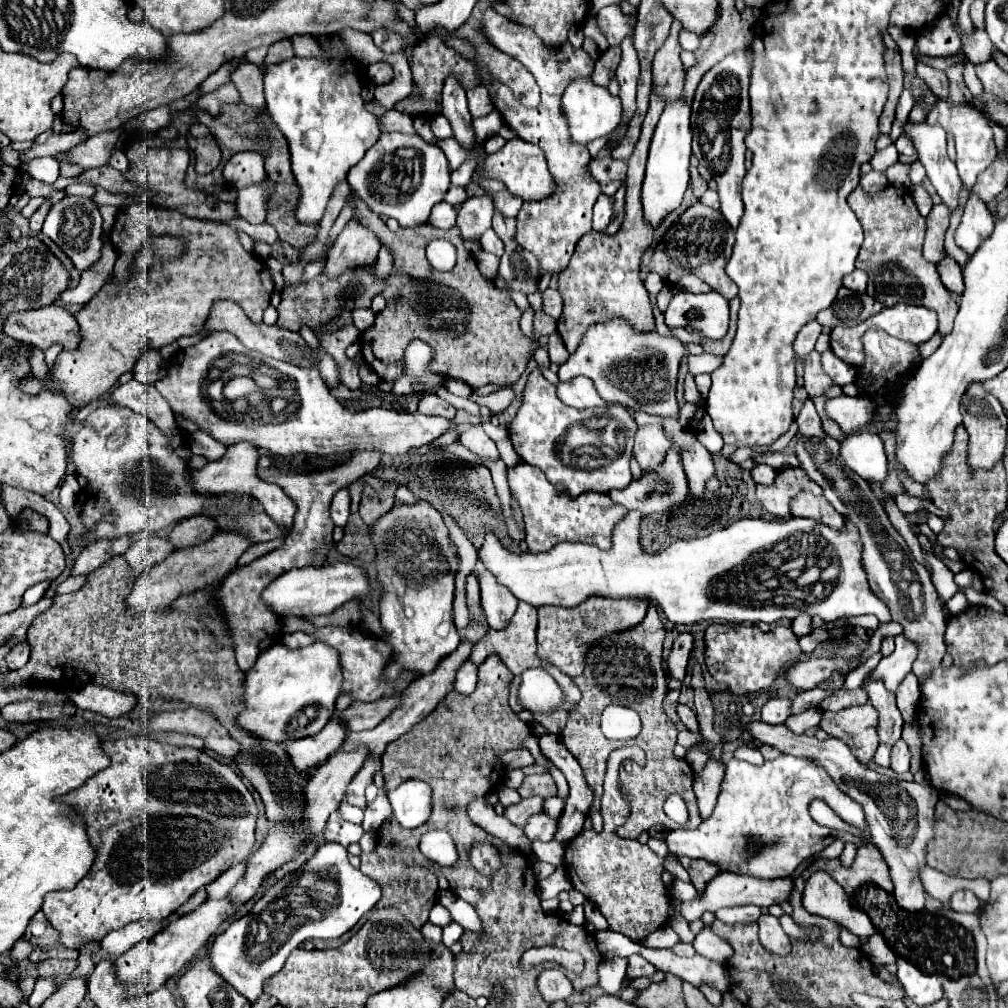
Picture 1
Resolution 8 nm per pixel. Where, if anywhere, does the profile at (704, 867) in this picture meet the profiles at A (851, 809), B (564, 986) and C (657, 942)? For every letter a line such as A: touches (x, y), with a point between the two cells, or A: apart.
A: touches (702, 859)
B: apart
C: apart

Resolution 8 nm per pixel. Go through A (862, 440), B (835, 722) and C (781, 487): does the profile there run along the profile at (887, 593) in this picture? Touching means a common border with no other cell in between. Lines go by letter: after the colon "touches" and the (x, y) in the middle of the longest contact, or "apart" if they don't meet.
A: touches (850, 466)
B: apart
C: touches (812, 479)

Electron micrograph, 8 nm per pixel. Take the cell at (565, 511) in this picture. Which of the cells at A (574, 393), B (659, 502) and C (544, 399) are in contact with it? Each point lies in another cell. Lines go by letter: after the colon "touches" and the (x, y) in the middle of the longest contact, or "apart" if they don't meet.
A: apart
B: touches (617, 502)
C: touches (560, 485)

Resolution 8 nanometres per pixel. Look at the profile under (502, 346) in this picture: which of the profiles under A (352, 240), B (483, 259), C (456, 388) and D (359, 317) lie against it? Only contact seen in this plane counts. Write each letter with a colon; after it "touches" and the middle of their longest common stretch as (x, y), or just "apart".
A: touches (369, 227)
B: touches (479, 270)
C: touches (460, 380)
D: touches (371, 326)

